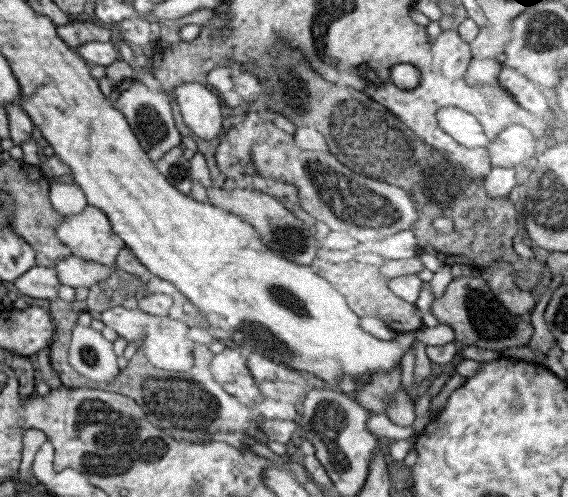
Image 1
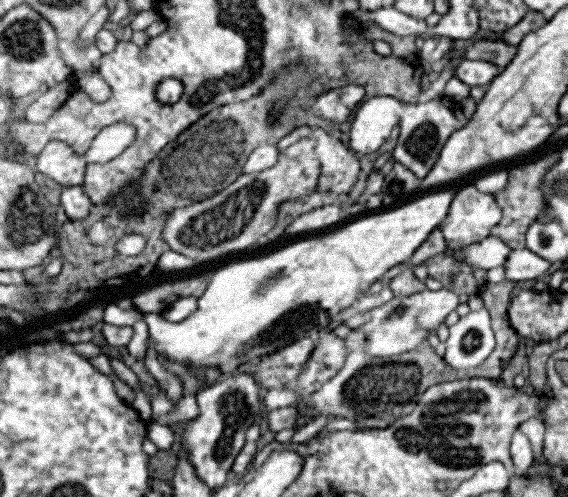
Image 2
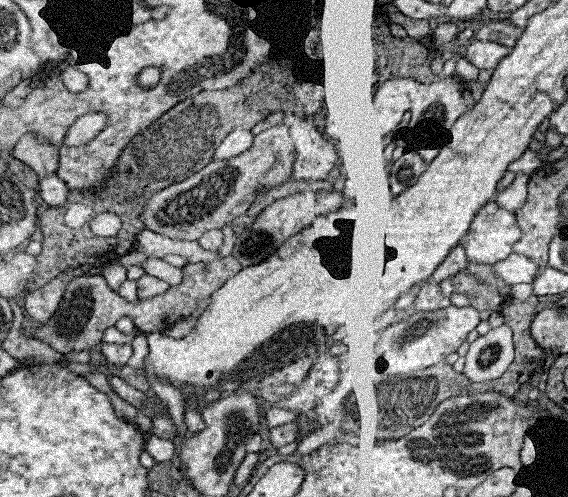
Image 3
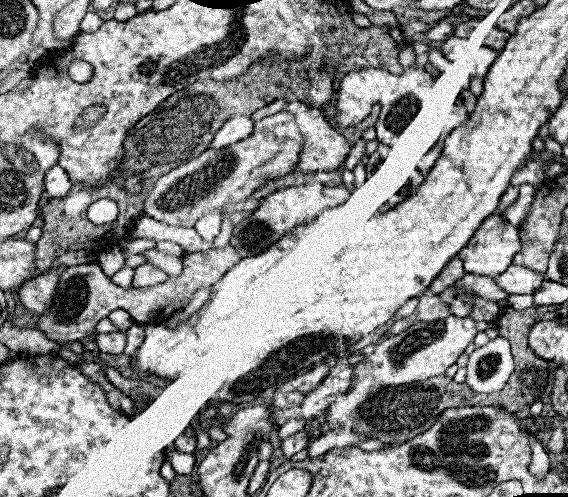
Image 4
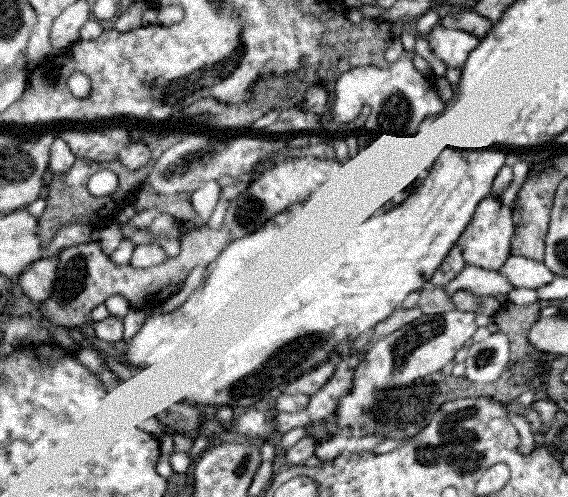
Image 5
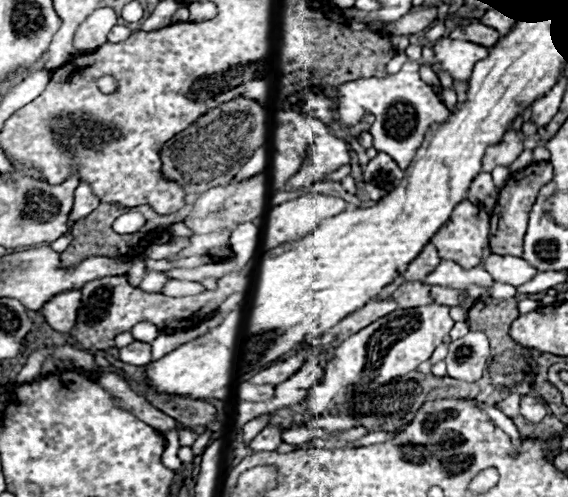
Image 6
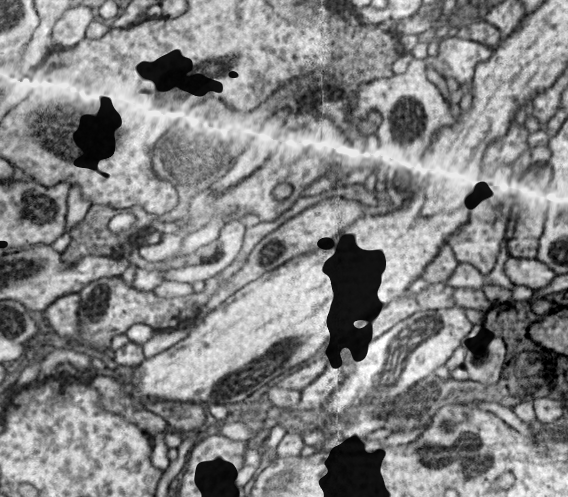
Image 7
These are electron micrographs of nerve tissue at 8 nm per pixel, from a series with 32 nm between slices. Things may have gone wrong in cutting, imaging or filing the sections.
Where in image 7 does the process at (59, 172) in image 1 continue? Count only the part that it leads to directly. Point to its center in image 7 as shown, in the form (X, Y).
(516, 144)

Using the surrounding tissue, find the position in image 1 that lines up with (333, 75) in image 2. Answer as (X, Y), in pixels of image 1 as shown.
(240, 60)

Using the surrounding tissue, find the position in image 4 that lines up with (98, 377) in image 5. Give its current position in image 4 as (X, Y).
(98, 389)

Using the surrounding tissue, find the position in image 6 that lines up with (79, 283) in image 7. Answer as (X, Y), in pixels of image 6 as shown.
(79, 282)

